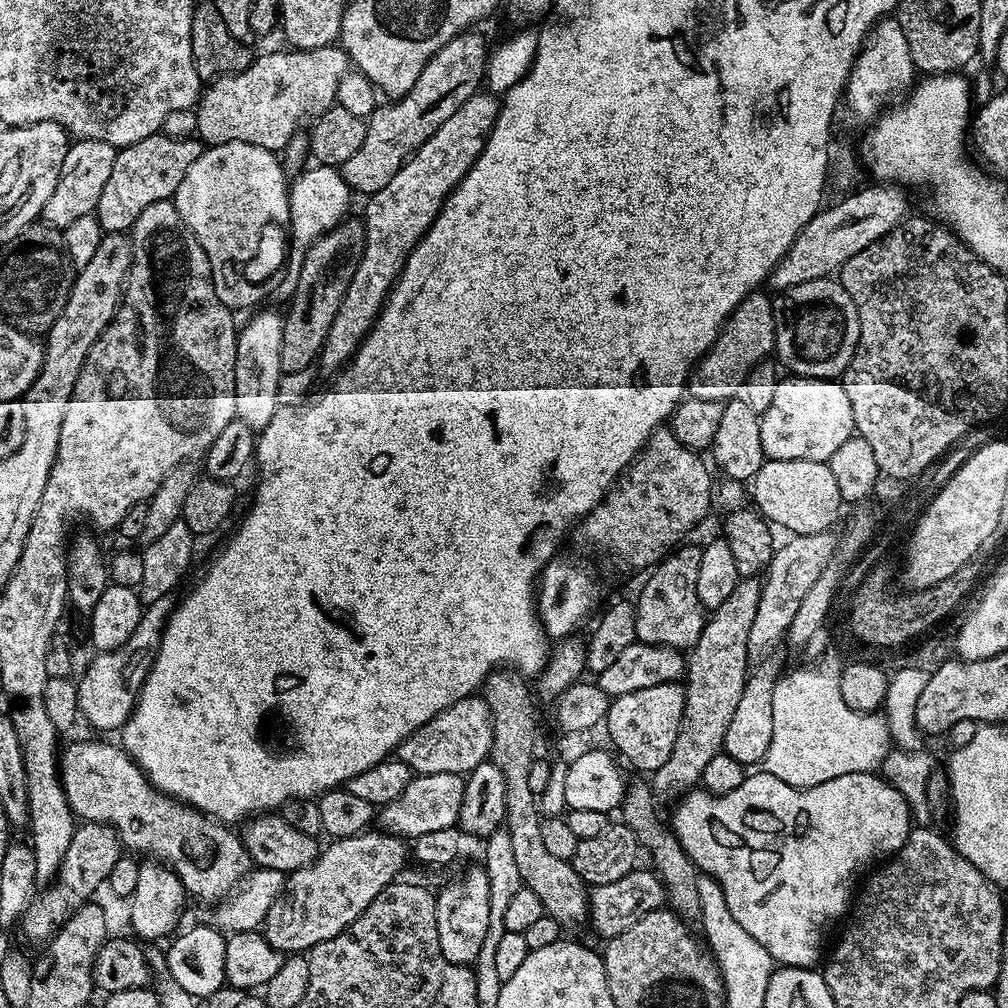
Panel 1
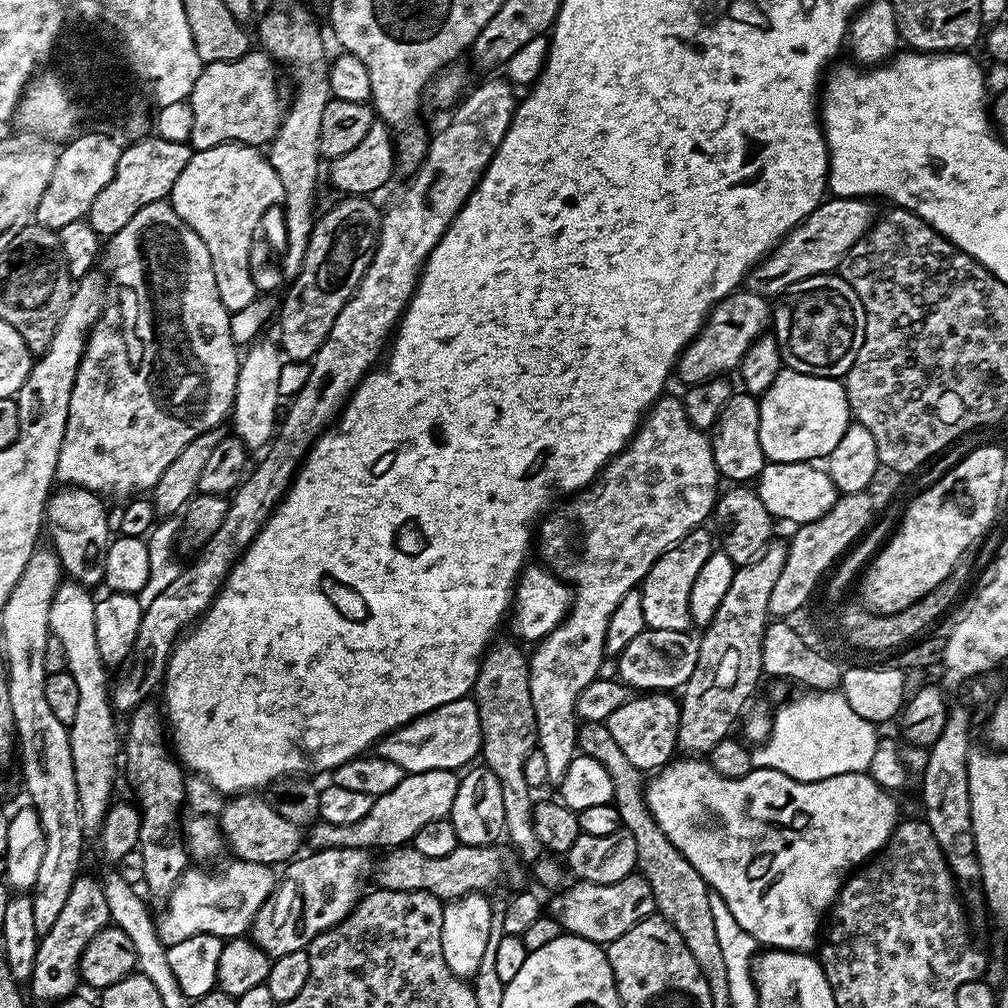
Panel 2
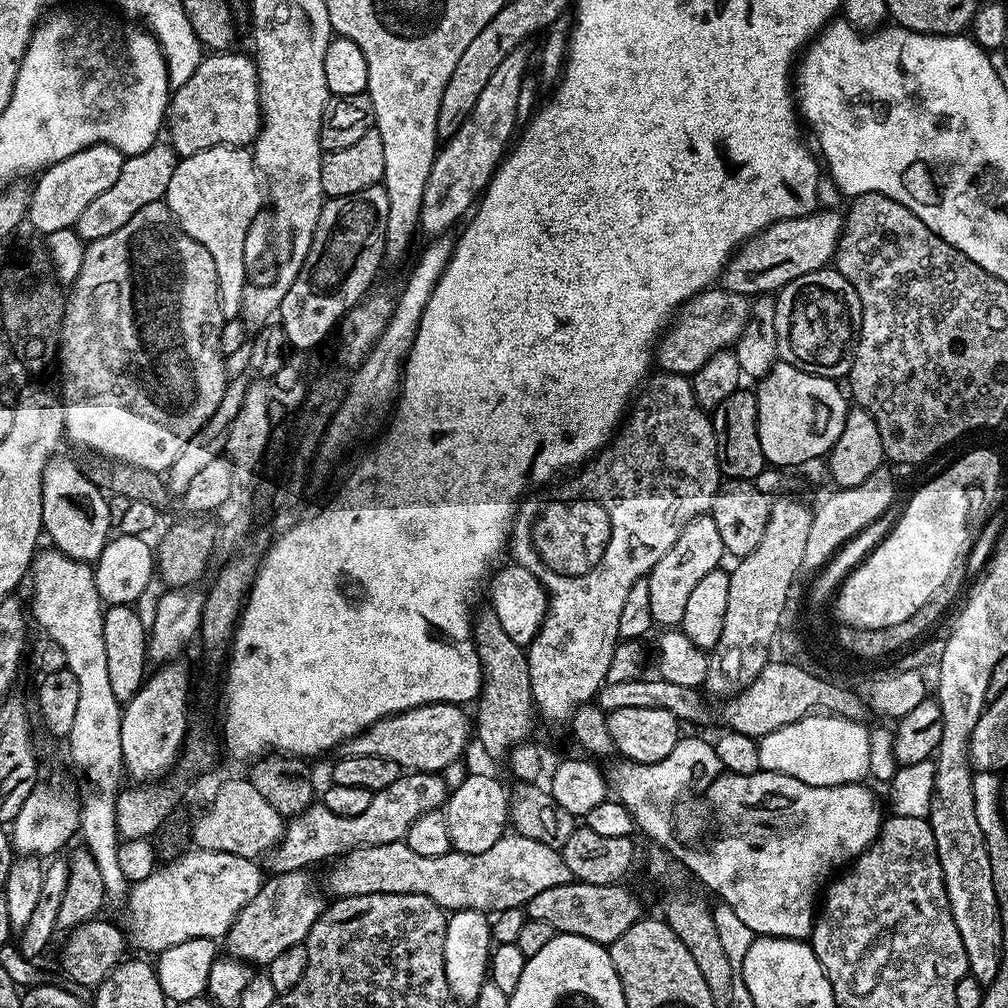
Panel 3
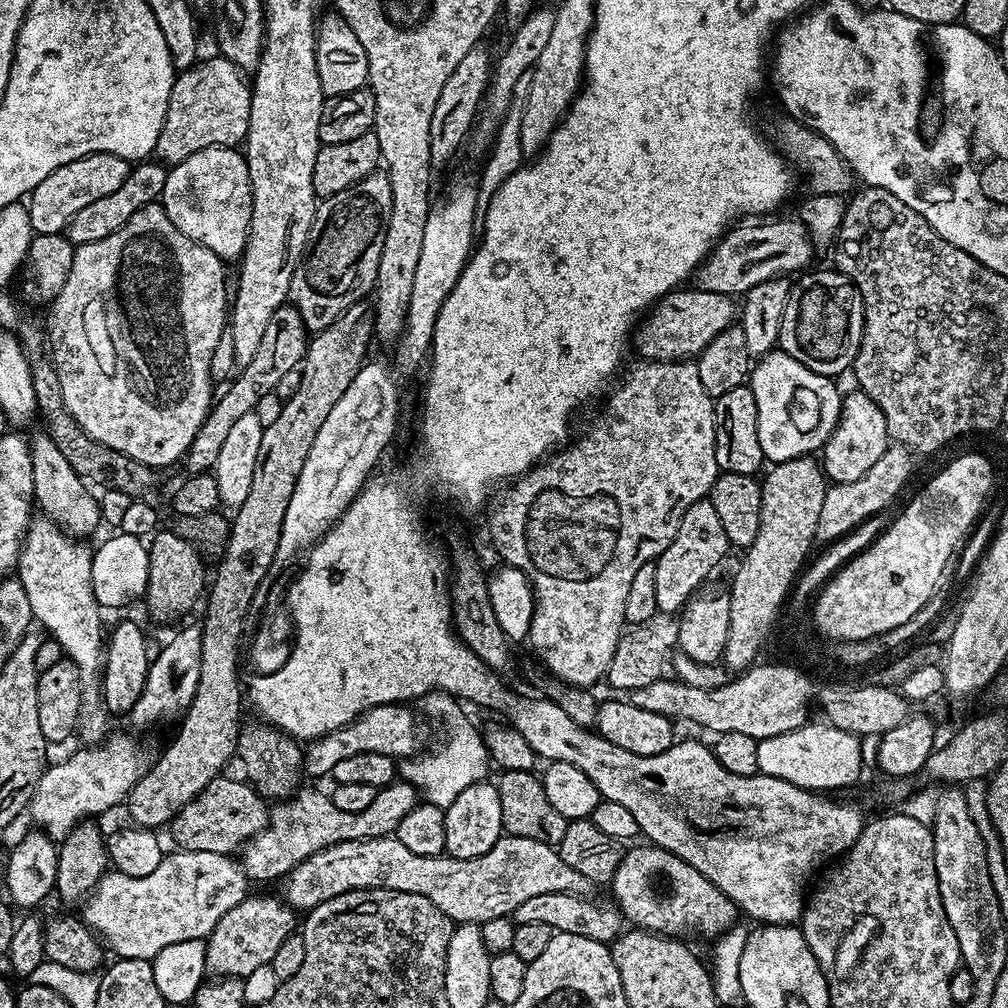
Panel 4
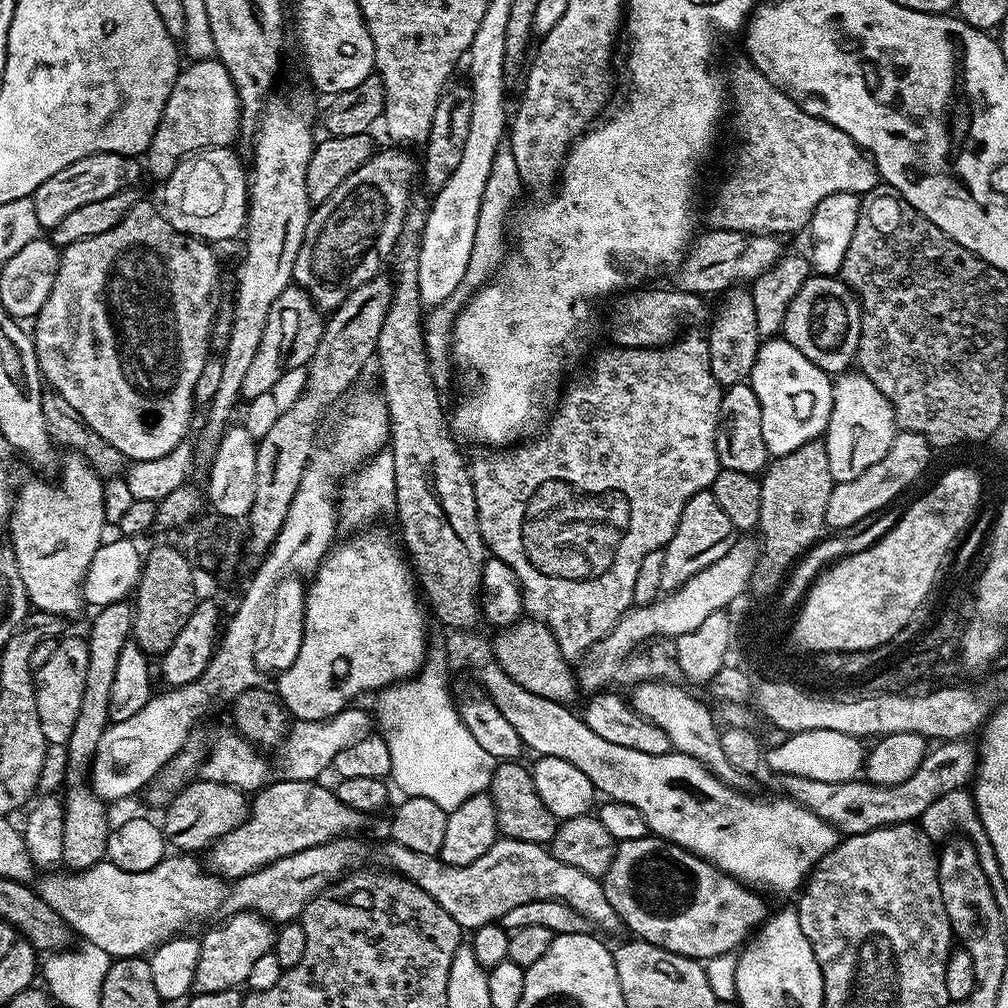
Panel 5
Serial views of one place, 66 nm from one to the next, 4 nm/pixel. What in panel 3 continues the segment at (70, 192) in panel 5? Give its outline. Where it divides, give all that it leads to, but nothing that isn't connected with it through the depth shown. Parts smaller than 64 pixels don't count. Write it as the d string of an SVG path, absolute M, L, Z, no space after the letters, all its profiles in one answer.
M95 144L44 169L39 173L37 180L40 181L30 188L27 223L32 223L40 234L73 227L78 214L82 214L82 210L86 210L86 206L90 206L90 202L94 202L98 194L106 194L106 190L114 186L118 174L122 174L125 159L124 153L114 146Z

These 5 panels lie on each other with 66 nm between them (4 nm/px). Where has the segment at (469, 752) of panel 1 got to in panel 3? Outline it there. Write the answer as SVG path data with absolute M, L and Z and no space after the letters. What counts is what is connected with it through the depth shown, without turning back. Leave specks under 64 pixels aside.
M456 702L449 704L423 704L405 712L382 718L374 722L365 732L351 736L340 745L340 756L357 756L358 758L386 758L389 762L398 762L402 770L409 772L443 773L444 769L461 759L468 736L473 735L474 728L470 716L463 712Z

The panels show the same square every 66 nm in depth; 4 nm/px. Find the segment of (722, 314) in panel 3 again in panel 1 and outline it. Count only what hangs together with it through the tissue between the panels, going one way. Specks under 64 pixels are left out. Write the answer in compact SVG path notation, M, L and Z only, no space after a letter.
M760 290L751 292L733 310L728 321L724 323L724 329L712 343L712 349L696 363L686 385L687 395L691 399L724 404L739 393L750 370L765 363L773 355L776 347L776 319L772 300L764 297L762 293Z

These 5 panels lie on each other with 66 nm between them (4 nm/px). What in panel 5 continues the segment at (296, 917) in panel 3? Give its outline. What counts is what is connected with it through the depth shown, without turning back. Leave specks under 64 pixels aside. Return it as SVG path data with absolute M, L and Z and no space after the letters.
M234 912L224 919L228 920L199 937L198 970L194 970L192 983L195 994L214 994L214 990L230 990L247 985L254 962L258 962L262 954L273 951L277 934L273 921L264 919L256 912Z

